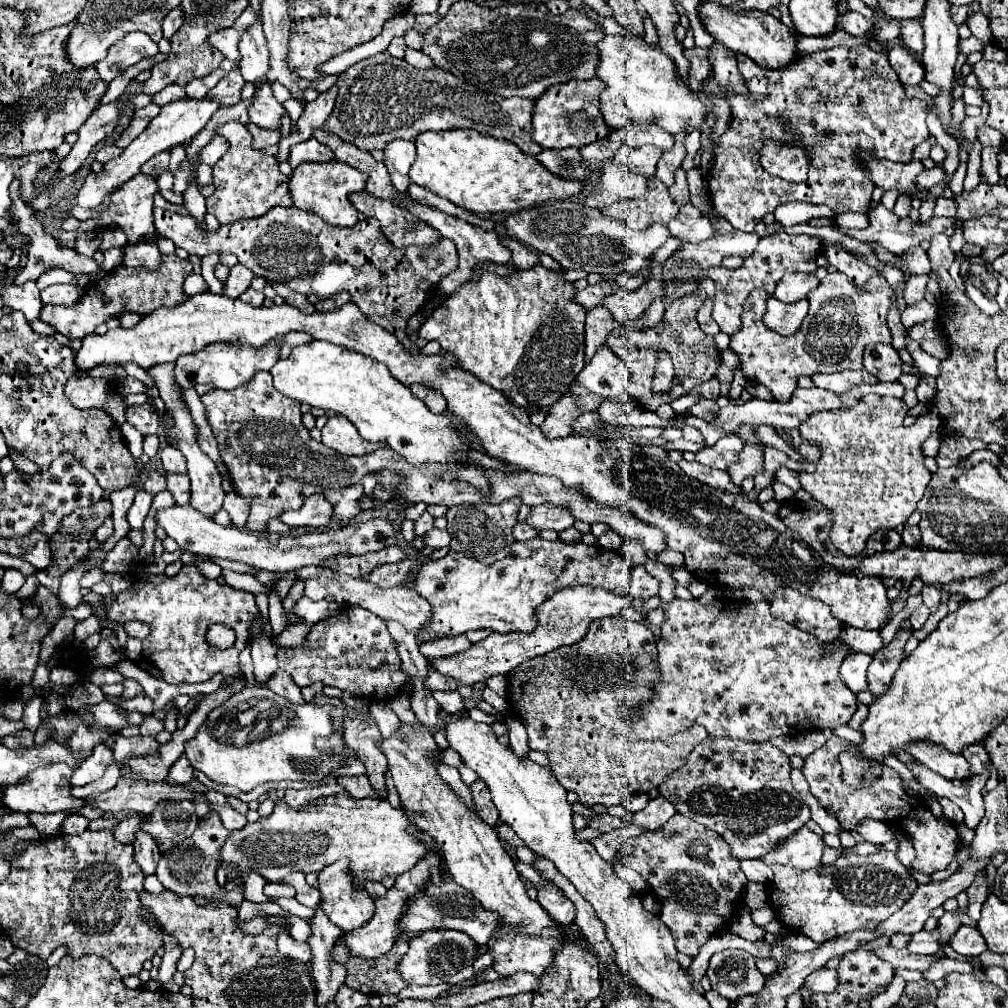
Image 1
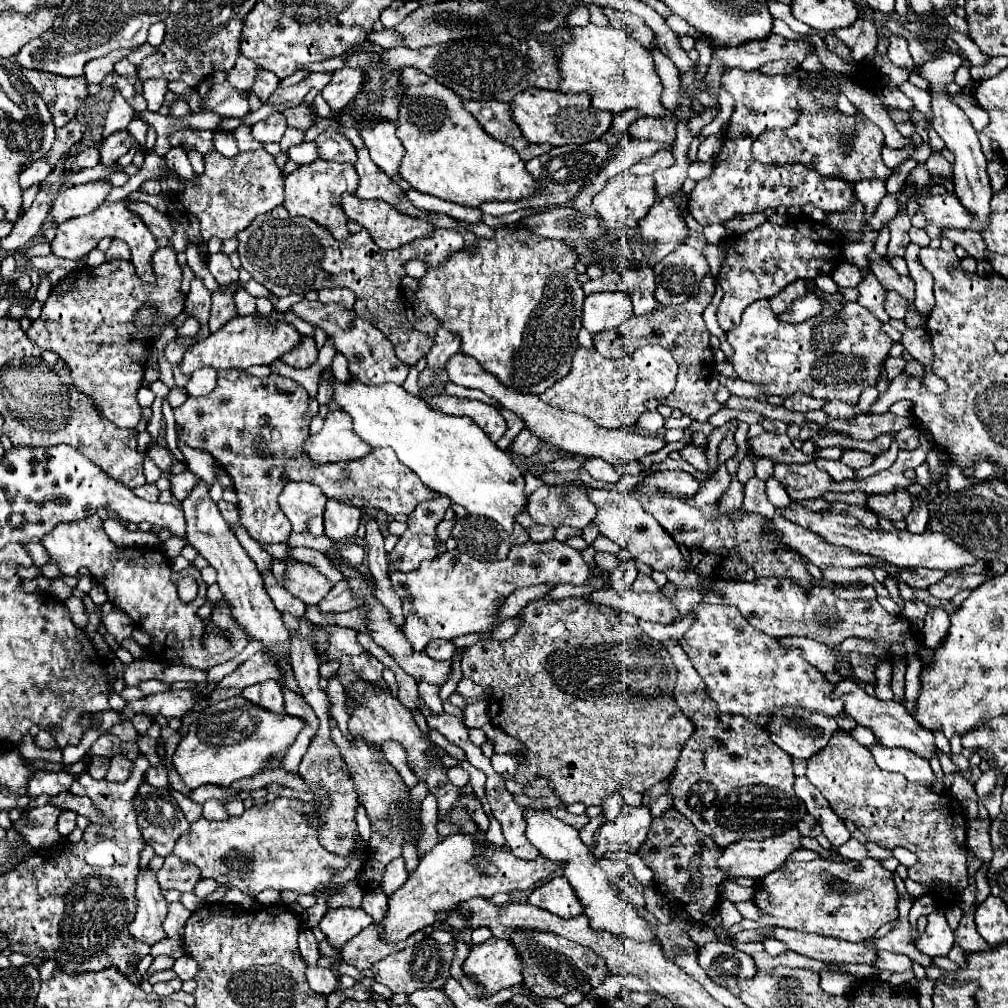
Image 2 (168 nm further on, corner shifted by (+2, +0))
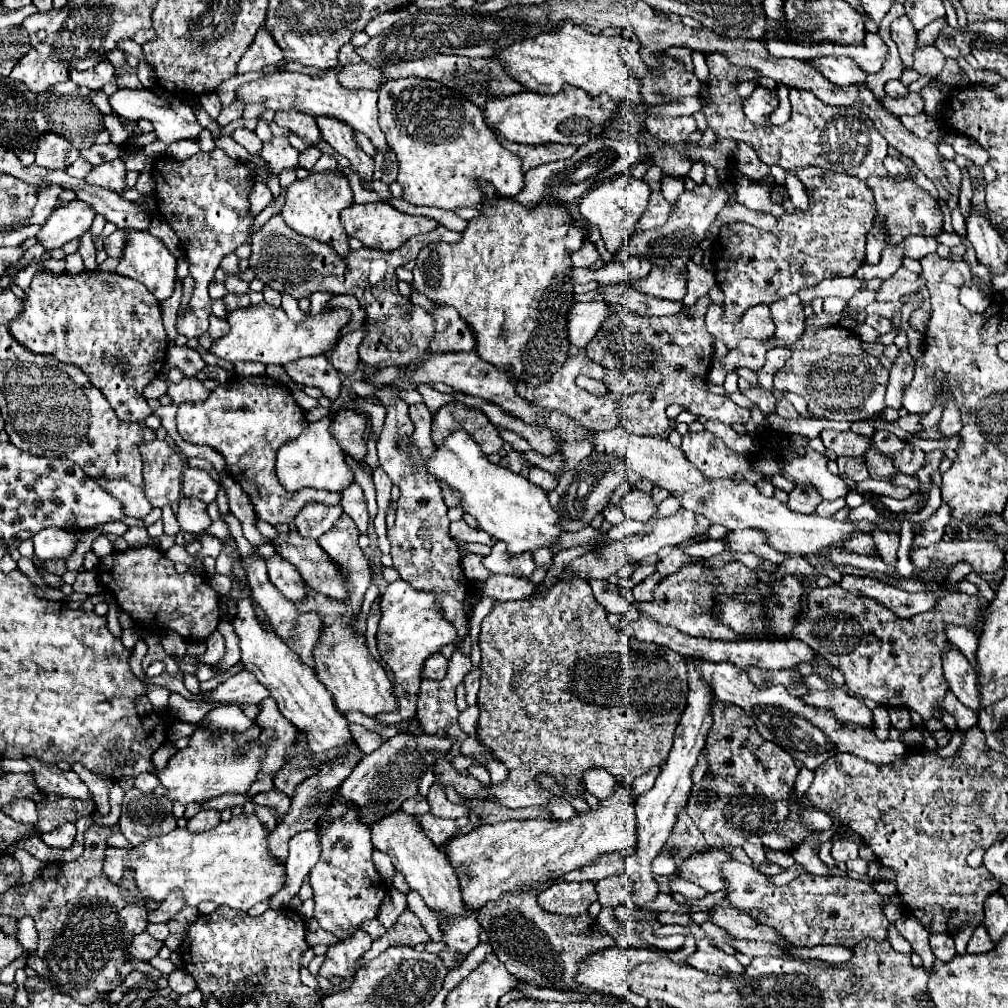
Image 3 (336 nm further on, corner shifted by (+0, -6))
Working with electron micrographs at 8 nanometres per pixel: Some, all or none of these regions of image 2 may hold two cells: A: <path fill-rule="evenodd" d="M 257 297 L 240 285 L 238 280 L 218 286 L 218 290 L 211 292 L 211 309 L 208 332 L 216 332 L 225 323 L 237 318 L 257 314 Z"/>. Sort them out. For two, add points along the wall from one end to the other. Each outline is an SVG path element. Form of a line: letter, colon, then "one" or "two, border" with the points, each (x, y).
A: two, border (239, 284), (233, 294), (233, 301), (238, 315)

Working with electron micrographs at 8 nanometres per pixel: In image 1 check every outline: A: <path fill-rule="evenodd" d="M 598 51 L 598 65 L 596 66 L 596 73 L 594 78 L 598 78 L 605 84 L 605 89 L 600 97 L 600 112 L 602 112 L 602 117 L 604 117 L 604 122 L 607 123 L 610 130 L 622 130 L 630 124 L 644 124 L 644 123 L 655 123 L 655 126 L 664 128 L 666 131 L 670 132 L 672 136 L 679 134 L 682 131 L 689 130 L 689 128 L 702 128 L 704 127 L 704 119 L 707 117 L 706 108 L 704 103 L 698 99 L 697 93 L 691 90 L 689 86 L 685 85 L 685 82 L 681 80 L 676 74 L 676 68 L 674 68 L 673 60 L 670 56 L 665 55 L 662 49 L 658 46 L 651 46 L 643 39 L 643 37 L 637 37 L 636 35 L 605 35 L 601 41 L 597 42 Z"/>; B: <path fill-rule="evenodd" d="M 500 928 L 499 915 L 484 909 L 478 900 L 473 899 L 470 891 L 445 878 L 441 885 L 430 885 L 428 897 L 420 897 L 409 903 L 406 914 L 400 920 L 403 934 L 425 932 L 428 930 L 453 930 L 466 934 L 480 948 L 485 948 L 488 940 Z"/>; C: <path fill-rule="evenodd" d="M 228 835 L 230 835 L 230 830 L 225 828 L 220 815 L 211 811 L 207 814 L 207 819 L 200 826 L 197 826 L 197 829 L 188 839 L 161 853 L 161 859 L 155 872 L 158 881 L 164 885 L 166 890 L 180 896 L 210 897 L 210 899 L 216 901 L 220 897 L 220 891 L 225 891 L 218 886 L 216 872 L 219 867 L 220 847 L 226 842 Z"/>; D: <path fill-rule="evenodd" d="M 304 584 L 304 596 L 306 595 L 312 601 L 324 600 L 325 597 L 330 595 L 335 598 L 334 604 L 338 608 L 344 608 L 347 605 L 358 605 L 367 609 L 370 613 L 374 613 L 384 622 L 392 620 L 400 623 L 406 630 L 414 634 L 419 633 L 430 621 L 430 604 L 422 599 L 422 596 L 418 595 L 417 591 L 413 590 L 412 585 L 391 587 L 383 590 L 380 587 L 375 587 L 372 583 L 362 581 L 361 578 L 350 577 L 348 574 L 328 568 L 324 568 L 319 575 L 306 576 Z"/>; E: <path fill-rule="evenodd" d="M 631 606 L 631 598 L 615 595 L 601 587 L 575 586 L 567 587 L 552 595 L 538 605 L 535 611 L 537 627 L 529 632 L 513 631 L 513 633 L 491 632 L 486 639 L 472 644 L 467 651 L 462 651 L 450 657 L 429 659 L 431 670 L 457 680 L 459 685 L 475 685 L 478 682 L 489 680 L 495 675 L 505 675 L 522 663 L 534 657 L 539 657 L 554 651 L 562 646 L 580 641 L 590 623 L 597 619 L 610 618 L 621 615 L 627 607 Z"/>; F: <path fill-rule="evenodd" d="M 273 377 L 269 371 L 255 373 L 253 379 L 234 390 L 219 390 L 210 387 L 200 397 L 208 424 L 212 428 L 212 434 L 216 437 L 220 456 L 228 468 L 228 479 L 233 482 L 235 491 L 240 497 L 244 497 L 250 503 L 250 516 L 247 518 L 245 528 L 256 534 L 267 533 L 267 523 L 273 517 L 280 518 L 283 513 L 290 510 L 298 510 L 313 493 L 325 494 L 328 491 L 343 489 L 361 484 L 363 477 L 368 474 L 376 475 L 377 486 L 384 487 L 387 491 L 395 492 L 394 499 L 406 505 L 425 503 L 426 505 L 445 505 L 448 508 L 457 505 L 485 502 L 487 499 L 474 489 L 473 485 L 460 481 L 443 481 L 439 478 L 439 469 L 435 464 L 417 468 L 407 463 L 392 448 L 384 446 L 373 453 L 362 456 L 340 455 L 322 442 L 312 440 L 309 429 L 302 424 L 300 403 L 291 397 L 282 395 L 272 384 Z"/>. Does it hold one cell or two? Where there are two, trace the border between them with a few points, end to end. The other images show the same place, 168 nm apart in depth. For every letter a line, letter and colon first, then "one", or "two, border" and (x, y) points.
A: one
B: one
C: one
D: one
E: one
F: one

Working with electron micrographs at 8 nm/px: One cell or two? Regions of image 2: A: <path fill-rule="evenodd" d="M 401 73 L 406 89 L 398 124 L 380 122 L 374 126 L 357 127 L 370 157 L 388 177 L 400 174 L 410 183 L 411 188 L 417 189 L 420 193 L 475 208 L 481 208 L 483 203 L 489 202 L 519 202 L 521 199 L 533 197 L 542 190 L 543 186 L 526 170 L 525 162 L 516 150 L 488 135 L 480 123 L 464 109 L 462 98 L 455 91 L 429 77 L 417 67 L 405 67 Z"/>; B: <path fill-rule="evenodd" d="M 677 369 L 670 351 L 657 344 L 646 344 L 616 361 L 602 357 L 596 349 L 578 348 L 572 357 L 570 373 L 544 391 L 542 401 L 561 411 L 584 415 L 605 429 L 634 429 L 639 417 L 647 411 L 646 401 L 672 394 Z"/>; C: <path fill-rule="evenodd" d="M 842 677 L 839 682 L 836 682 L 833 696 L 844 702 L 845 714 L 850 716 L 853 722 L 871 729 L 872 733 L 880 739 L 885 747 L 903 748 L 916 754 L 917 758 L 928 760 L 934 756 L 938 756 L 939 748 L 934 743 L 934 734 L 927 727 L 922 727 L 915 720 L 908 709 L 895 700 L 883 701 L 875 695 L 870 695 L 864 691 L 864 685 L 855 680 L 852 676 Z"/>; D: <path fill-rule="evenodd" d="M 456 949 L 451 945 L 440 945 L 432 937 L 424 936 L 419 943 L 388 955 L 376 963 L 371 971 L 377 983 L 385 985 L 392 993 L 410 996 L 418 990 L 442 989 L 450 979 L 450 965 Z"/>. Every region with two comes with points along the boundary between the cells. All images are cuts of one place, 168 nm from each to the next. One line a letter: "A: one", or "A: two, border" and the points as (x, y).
A: two, border (396, 125), (395, 134), (404, 148), (404, 154), (399, 162), (399, 173)
B: one
C: one
D: one

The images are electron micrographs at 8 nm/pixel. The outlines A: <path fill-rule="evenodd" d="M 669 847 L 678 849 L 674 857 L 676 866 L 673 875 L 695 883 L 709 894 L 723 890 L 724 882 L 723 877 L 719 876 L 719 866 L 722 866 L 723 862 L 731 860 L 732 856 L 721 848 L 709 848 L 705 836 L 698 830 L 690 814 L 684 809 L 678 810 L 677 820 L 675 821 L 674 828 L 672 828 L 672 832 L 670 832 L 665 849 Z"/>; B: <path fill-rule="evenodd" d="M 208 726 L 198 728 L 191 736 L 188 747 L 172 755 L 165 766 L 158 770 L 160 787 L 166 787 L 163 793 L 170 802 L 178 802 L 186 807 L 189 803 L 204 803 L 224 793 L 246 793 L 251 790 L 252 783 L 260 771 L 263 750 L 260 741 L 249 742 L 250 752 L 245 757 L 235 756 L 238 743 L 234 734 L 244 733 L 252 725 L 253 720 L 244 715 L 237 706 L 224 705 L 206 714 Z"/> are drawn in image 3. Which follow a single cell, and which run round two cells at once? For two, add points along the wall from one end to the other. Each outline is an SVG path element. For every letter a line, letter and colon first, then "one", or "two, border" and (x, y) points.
A: two, border (708, 848), (700, 853), (691, 853), (676, 865)
B: one

